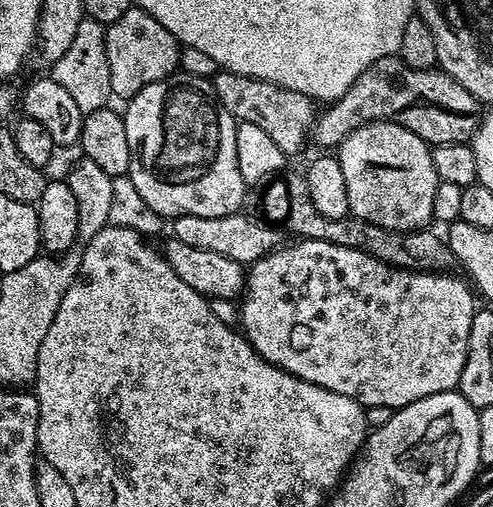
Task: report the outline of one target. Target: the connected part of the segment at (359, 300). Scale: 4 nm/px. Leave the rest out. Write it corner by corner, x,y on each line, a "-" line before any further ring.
299,239
294,243
298,244
292,245
291,248
279,246
268,255
255,260
252,270
247,271
246,287
240,297
240,303
242,303
240,331
246,341
269,364
275,364
277,368
291,372
292,375
298,376
304,382
327,388
336,394
344,394
366,408
388,406
397,410
420,398
428,398
432,394
440,394
441,392
453,392
457,389
468,354
468,334
472,330
472,318
476,311
475,293
472,291
471,285
461,275
458,277
454,276
455,274
444,272
409,272
403,268
393,268
360,250
352,250
348,246
336,246
332,242
324,242
323,240

